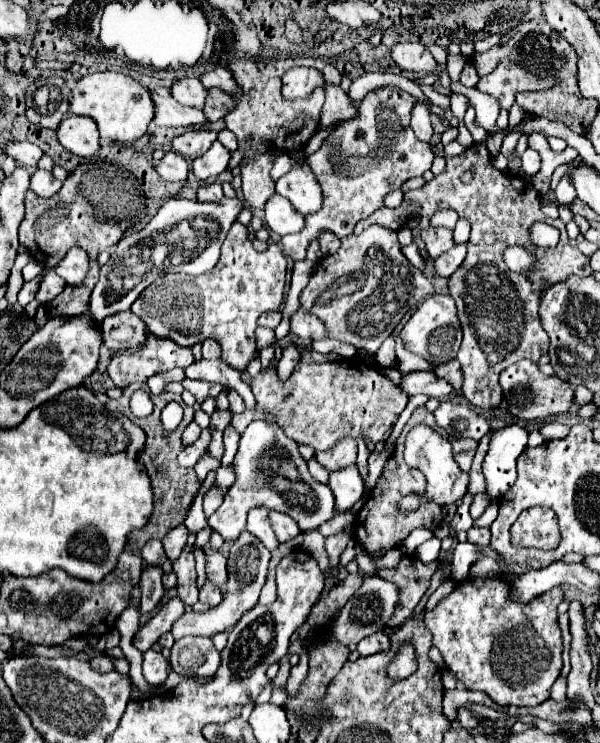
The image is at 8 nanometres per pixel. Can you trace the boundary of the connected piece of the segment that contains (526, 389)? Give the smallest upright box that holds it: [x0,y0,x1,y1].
[500,360,574,420]

